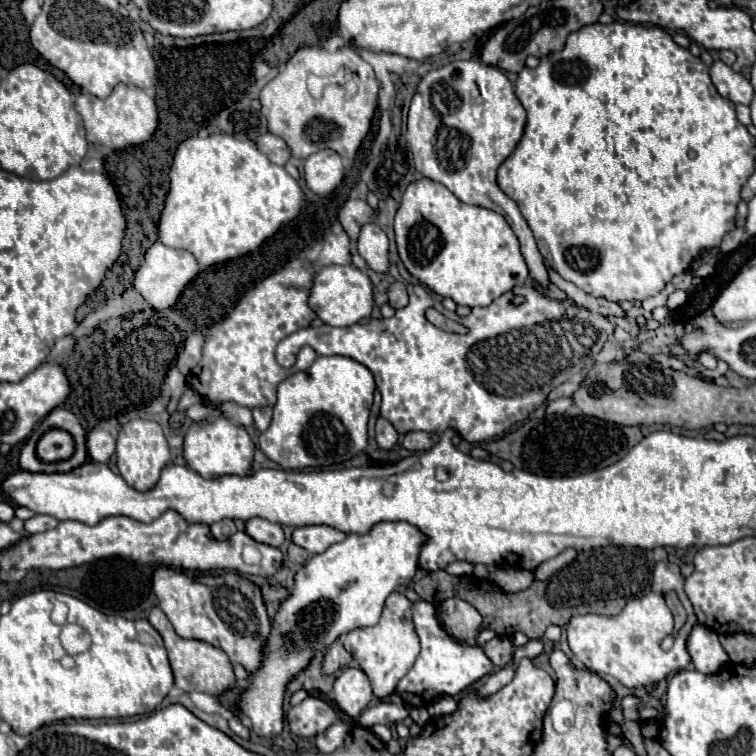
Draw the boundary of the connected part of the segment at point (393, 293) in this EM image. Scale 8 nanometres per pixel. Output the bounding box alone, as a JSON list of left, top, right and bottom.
[387,282,409,310]

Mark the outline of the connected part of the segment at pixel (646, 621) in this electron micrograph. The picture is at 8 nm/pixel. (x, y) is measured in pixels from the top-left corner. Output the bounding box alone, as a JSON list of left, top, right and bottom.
[567,562,697,690]

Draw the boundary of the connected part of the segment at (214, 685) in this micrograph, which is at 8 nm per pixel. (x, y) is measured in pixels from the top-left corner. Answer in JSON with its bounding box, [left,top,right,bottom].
[149,606,235,696]

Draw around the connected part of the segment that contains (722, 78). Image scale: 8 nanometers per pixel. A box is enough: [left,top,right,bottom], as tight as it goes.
[711,60,753,104]

